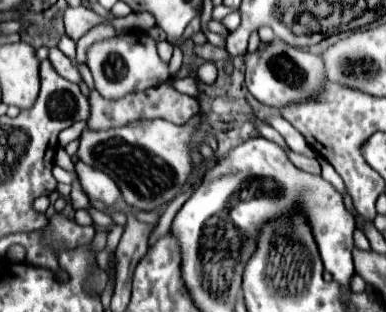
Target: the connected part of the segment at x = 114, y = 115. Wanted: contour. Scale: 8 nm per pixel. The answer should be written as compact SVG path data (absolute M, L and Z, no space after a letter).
M169 79L167 83L159 85L159 87L151 87L147 91L135 91L131 95L125 95L121 99L103 99L99 93L91 93L89 95L89 103L91 103L91 117L87 121L89 129L111 129L111 127L121 127L127 125L131 121L139 121L139 119L165 119L171 121L175 125L183 125L187 123L193 115L197 115L199 111L199 103L195 97L189 97L185 93L179 93L171 87Z

